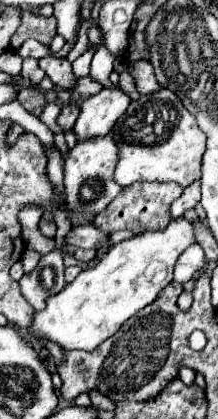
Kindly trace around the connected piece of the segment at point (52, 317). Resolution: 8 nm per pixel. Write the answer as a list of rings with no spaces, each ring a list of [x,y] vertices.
[[[177,217],[171,219],[171,223],[161,231],[145,231],[143,235],[113,245],[97,267],[81,271],[61,293],[47,299],[47,307],[35,313],[29,331],[35,337],[51,339],[65,349],[95,349],[107,337],[117,333],[137,311],[153,303],[173,281],[173,269],[179,255],[197,243],[197,223],[199,221]]]

